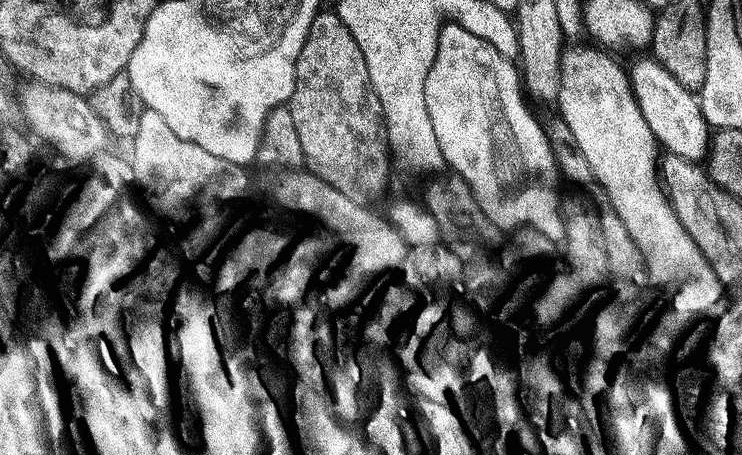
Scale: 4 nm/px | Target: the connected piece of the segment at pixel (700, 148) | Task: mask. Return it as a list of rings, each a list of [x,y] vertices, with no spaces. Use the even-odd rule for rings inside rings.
[[[655,59],[640,60],[630,68],[632,93],[636,95],[638,106],[656,136],[656,143],[665,153],[700,162],[710,152],[710,129],[700,109],[699,99],[683,88]]]

